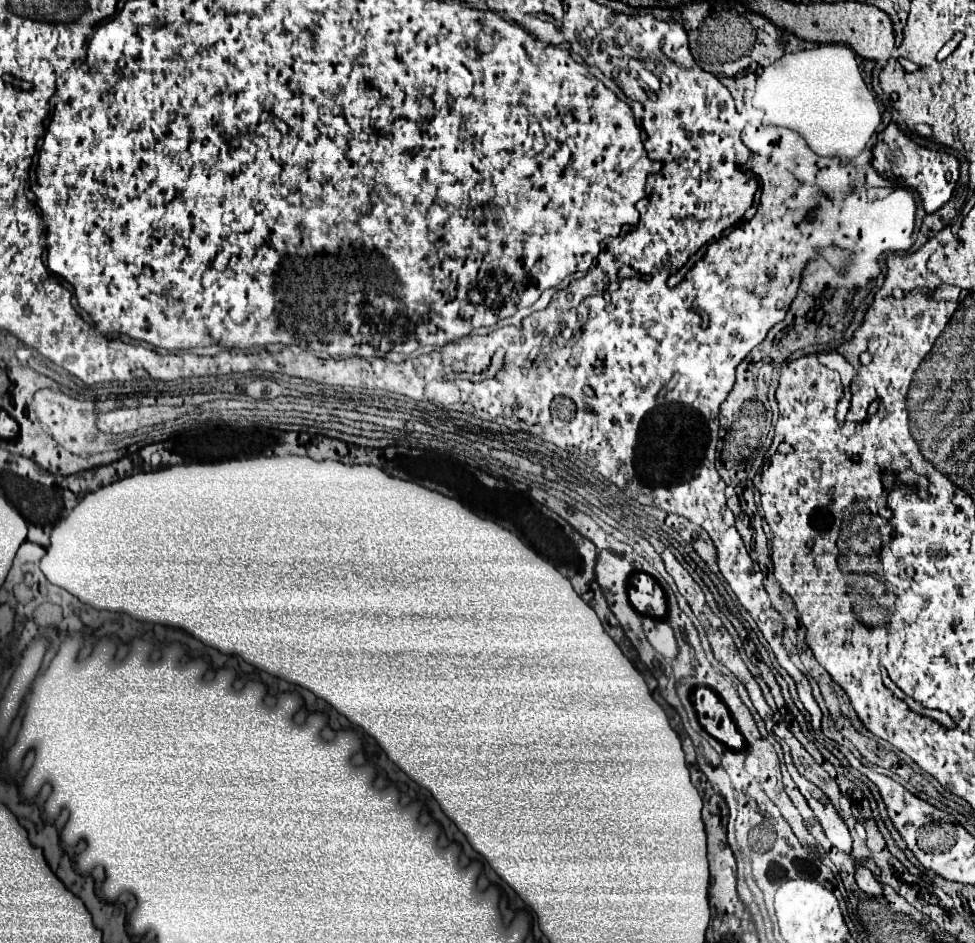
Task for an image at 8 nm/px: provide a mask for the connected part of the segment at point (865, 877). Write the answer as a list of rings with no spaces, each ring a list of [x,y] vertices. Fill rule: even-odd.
[[[858,865],[858,875],[854,875],[854,879],[856,879],[856,885],[858,885],[866,895],[870,895],[870,897],[882,897],[882,895],[884,895],[880,881],[872,875],[870,869]]]

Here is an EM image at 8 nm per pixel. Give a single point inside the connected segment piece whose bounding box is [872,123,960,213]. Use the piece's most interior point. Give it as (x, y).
(933, 174)

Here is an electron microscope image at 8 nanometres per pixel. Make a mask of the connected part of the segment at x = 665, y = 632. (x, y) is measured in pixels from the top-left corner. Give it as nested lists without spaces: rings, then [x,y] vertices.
[[[642,617],[642,627],[644,633],[650,641],[650,645],[668,661],[674,661],[678,657],[678,643],[674,637],[674,631],[664,619],[652,619],[652,617]]]

